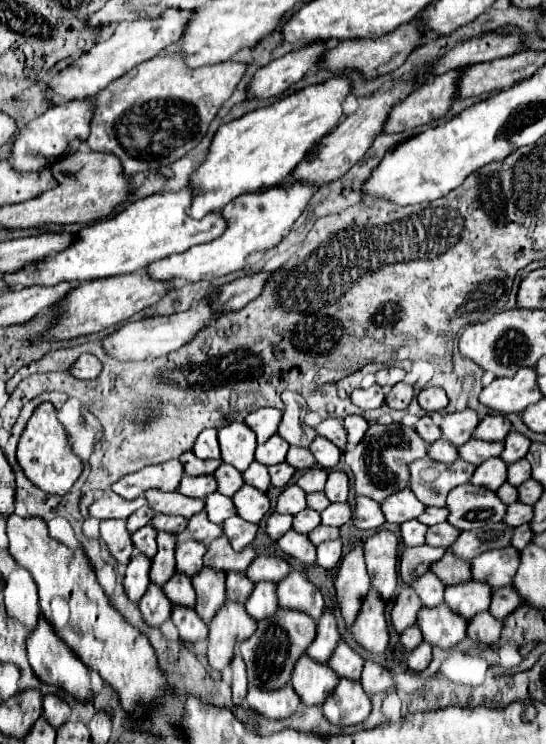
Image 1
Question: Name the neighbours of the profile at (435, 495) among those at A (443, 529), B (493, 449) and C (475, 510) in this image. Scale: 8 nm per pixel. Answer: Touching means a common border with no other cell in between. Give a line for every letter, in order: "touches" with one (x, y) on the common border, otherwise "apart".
A: apart
B: touches (467, 461)
C: touches (452, 489)

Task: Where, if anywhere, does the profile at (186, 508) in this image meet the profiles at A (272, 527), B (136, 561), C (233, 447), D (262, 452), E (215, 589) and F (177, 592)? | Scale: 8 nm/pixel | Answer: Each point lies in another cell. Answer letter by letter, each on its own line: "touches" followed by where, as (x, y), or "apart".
A: apart
B: apart
C: apart
D: apart
E: apart
F: apart

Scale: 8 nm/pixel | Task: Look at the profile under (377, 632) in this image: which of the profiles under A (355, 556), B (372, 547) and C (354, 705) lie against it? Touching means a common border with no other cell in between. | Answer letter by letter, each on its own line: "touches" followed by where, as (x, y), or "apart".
A: touches (359, 608)
B: touches (379, 596)
C: apart

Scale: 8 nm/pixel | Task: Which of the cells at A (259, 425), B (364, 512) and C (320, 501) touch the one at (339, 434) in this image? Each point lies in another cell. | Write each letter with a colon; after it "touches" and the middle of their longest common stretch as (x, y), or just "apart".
A: apart
B: apart
C: apart

